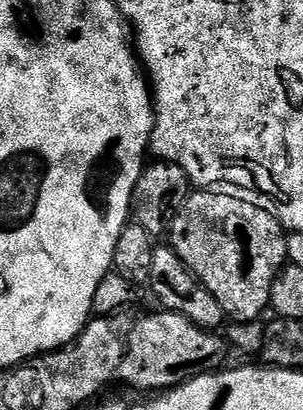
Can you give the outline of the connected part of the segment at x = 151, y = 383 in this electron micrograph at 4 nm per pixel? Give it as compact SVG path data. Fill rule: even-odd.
M170 312L151 314L134 323L127 351L119 369L118 381L143 392L162 392L171 390L190 378L204 373L216 365L215 357L225 350L225 342L218 333L203 330L185 316Z

